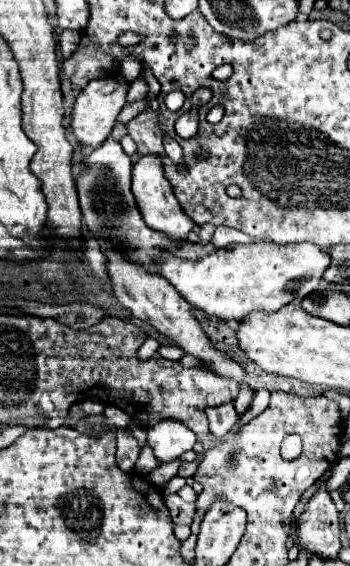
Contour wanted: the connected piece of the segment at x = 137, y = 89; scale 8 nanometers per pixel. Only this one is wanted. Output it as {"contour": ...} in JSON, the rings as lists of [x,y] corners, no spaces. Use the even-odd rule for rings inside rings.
{"contour":[[[139,76],[137,80],[131,82],[131,88],[129,88],[129,96],[127,98],[129,98],[129,102],[141,100],[141,98],[147,98],[147,92],[149,92],[149,88],[147,88],[143,76]]]}

